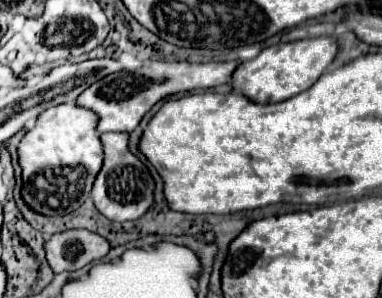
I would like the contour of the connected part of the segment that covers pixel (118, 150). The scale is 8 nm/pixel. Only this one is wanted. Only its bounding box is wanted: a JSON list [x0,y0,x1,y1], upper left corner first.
[92,132,154,222]

